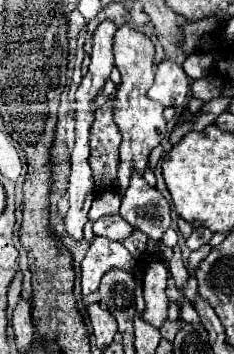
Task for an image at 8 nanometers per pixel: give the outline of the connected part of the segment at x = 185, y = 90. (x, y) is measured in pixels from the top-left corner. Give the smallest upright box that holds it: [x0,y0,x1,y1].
[149,60,189,106]

